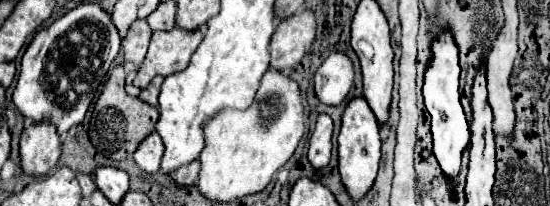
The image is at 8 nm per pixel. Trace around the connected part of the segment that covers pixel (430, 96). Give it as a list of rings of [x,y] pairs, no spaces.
[[[441,31],[431,41],[431,57],[423,77],[423,103],[431,115],[431,135],[433,135],[433,155],[437,157],[443,173],[449,179],[455,179],[459,173],[461,153],[467,149],[467,119],[459,101],[459,57],[457,45],[449,31]]]

